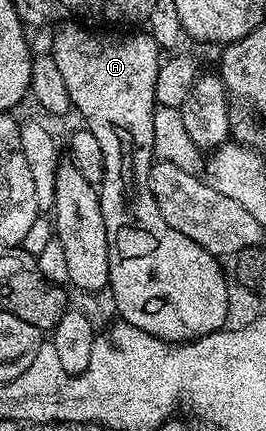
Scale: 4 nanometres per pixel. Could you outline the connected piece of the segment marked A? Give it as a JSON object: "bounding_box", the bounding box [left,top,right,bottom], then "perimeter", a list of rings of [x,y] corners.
{"bounding_box":[49,24,231,341],"perimeter":[[[71,24],[75,25],[56,27],[49,55],[57,63],[61,79],[65,79],[65,91],[69,91],[72,106],[83,116],[82,124],[93,131],[101,145],[101,155],[105,155],[105,175],[97,188],[109,239],[109,294],[115,300],[115,309],[126,324],[141,327],[141,331],[149,331],[149,335],[162,341],[196,341],[198,337],[216,333],[228,324],[227,304],[231,301],[220,258],[165,223],[149,187],[150,168],[144,165],[143,169],[143,145],[153,146],[155,87],[161,64],[159,44],[147,31],[92,31],[82,24]]]}

